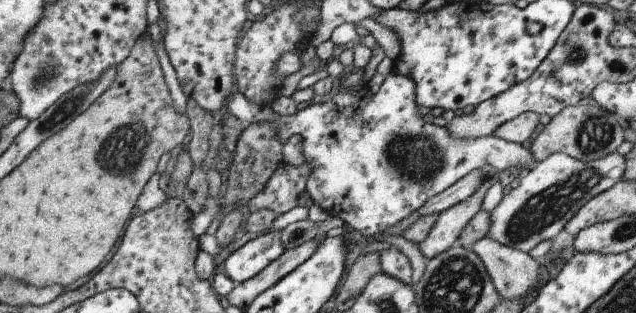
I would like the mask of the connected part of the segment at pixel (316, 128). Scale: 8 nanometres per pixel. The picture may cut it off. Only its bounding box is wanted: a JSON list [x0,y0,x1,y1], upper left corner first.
[224,72,535,238]

